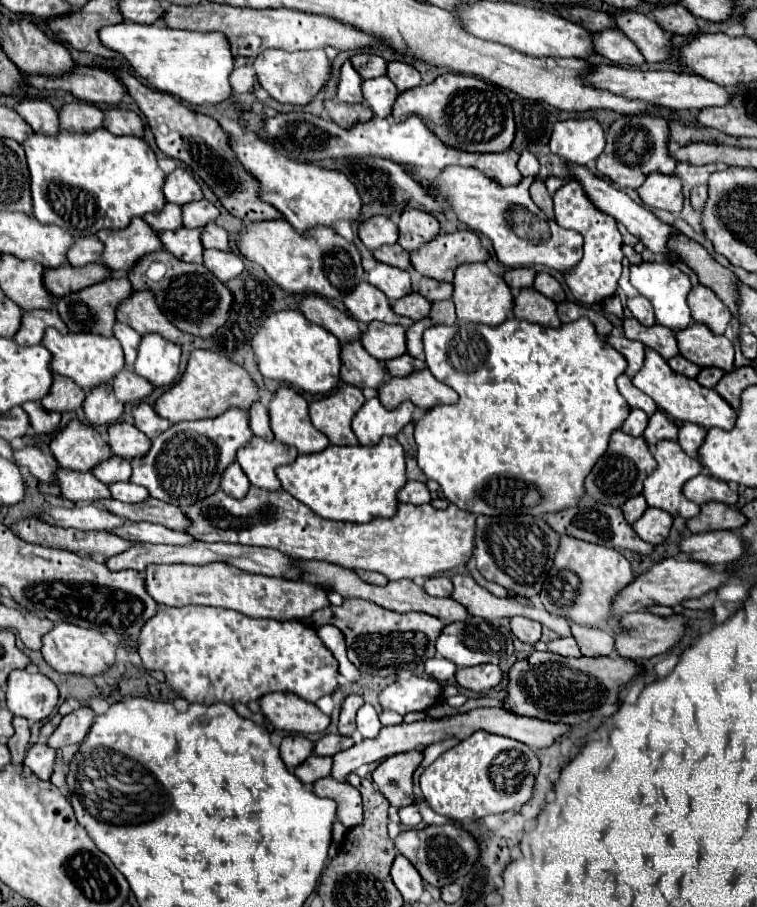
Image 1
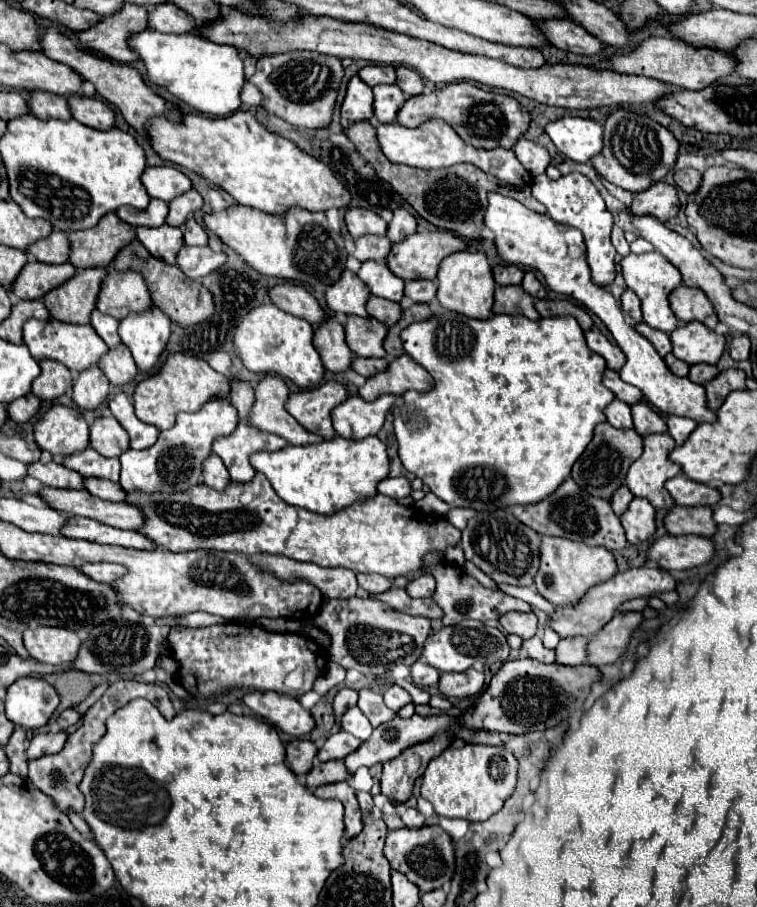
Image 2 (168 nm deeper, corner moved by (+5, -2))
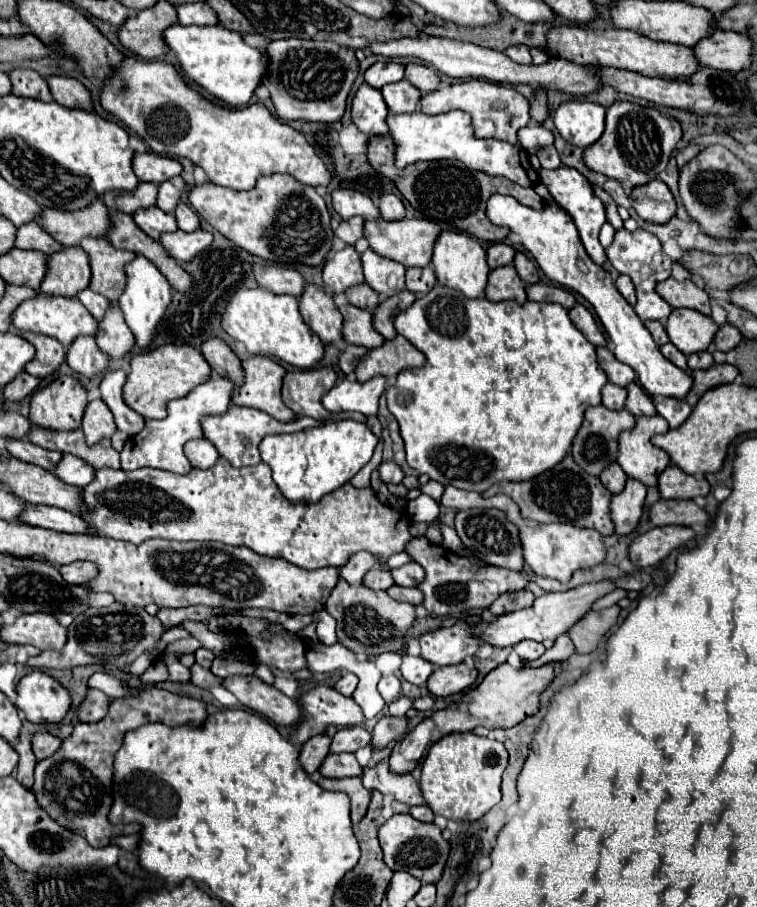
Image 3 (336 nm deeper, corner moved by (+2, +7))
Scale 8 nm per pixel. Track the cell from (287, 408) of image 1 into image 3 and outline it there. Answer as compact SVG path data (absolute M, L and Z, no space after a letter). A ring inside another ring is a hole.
M250 356L248 360L242 360L242 370L244 380L232 392L232 404L258 408L280 422L294 418L294 412L286 408L280 398L282 378L286 370L278 362L274 362L272 358Z

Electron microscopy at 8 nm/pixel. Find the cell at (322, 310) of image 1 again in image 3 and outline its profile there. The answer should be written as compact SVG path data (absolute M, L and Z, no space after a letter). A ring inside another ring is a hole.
M256 264L252 272L256 274L256 282L270 292L292 294L296 298L304 292L304 278L292 268L280 264Z

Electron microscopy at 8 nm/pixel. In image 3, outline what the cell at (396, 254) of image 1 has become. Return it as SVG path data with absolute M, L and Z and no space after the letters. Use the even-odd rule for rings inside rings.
M360 216L340 222L340 226L334 230L334 234L350 246L354 246L356 240L360 240L364 236L362 232L364 232L364 218L360 218Z

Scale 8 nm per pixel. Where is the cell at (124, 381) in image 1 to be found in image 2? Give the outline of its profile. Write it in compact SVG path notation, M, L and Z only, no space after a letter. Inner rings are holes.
M125 345L119 349L107 351L99 361L101 371L107 375L113 387L121 387L131 383L137 377L137 365L133 363L133 357Z

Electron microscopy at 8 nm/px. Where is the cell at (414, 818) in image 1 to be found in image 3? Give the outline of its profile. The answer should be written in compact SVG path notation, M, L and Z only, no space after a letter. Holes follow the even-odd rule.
M414 806L412 808L412 818L416 818L416 820L420 820L420 822L434 822L434 814L432 814L432 810L428 808L428 806Z

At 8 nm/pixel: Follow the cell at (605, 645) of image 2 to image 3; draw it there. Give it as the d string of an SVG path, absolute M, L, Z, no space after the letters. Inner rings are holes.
M612 606L600 612L590 610L584 618L580 618L580 622L576 622L576 626L572 626L572 630L568 632L570 640L576 646L578 654L590 654L596 650L600 638L616 624L620 608Z

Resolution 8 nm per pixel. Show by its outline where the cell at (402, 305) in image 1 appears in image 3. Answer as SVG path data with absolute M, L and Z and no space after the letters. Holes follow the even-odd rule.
M364 282L364 284L356 284L356 286L350 286L346 292L346 298L352 306L358 306L358 308L364 308L368 312L374 312L378 302L380 302L380 296Z

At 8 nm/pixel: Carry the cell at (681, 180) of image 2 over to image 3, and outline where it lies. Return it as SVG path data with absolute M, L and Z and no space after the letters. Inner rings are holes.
M686 144L682 150L678 150L678 152L676 152L678 168L682 168L686 162L690 162L698 152L700 152L700 146L696 146L696 144Z

